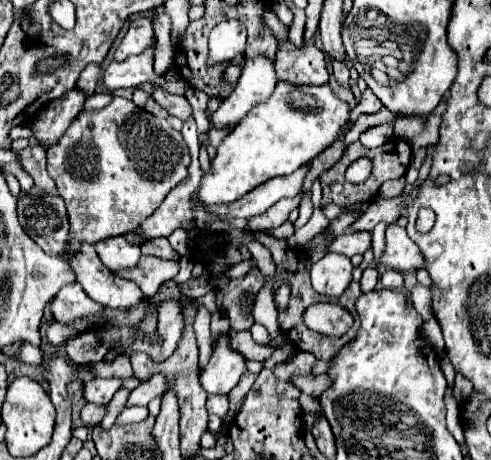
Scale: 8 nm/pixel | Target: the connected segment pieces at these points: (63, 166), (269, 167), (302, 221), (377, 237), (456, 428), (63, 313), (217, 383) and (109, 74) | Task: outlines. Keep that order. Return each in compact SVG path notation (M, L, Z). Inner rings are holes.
M114 98L102 110L92 110L78 116L78 130L66 130L62 138L48 148L48 174L56 182L58 194L64 198L70 216L72 242L96 244L110 236L124 236L136 230L162 204L176 184L188 178L190 154L182 134L166 120L156 120L152 114L138 110L132 100Z
M278 82L272 96L264 104L252 108L218 146L212 168L202 178L198 190L200 202L206 206L230 204L270 178L292 174L330 148L348 122L350 108L332 92L330 84L296 86Z
M311 199L301 201L298 210L299 215L297 220L294 222L295 229L301 228L309 221L314 210Z
M380 222L372 230L372 249L373 249L373 253L374 253L374 261L376 264L380 264L380 258L384 252L385 230L386 230L387 226L388 225L386 223Z
M447 386L444 402L446 406L446 425L449 432L454 436L458 443L464 443L464 433L462 430L462 423L460 421L460 411L458 403L455 399L453 387Z
M76 282L60 288L60 292L50 302L50 312L60 322L70 322L80 316L96 314L100 310L102 310L102 306L96 304L94 300L90 300L86 296L86 292L80 288L80 284L76 284Z
M218 336L216 350L204 370L200 370L200 386L206 394L228 394L240 380L242 372L246 370L244 358L230 350L228 336Z
M150 46L144 54L138 56L130 56L124 62L110 62L110 66L104 70L102 74L102 84L108 92L120 90L120 88L132 88L136 90L138 86L146 84L146 82L154 82L157 86L161 86L168 92L178 95L184 95L190 88L190 85L185 80L178 79L177 81L162 81L160 76L156 76L152 64L154 64L154 48Z

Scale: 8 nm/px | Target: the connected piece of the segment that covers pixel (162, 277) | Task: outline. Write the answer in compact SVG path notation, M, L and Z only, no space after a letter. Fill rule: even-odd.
M142 256L136 264L136 268L128 270L112 270L112 274L132 280L138 288L142 288L144 296L152 296L152 292L158 292L158 286L166 280L172 280L178 274L178 262L162 260L156 256Z

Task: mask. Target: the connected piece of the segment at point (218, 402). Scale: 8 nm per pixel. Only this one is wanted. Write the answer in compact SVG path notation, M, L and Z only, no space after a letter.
M208 396L206 408L208 408L208 412L222 418L228 412L228 398L226 396Z

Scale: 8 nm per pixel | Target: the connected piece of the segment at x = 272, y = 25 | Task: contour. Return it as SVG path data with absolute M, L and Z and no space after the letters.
M268 10L268 14L264 16L264 22L266 22L266 26L274 32L274 36L276 36L278 40L288 38L288 26L284 26L284 24L274 16L274 12L272 12L272 10Z

